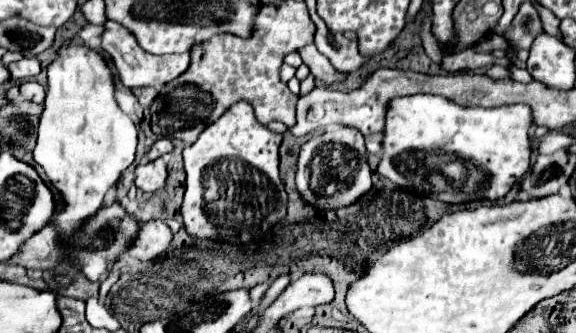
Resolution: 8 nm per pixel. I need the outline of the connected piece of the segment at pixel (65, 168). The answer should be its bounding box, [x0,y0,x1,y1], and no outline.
[34,42,136,238]

